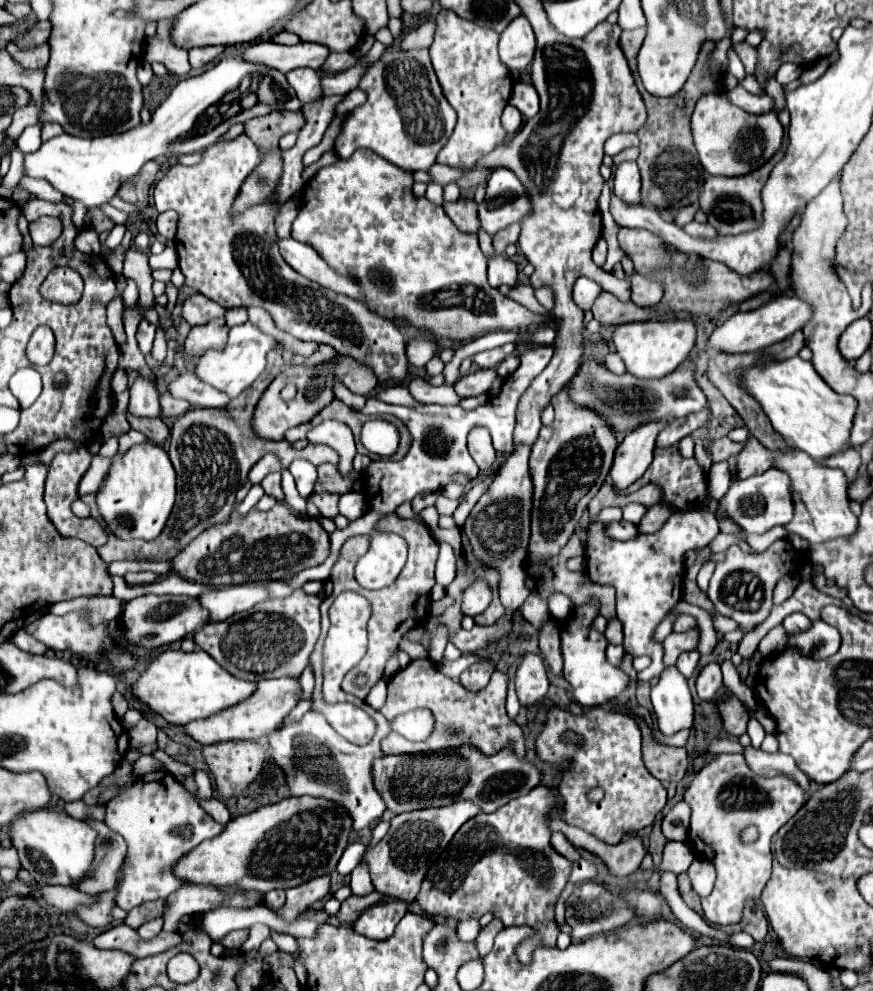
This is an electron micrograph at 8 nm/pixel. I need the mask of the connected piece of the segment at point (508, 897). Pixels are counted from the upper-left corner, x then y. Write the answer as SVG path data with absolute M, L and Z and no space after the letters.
M538 785L528 795L508 801L494 813L472 817L456 833L432 869L428 869L416 895L422 911L440 917L452 915L460 921L492 911L504 925L528 925L536 929L538 937L524 941L516 949L522 963L530 963L532 951L538 945L556 945L558 923L554 921L554 903L568 881L572 865L550 845L546 819L556 809L556 795L544 785Z

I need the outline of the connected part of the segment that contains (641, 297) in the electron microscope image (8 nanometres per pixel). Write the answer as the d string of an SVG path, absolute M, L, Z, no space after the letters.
M636 271L630 275L630 283L632 283L632 301L638 307L652 307L652 305L660 303L662 295L664 295L664 289L660 283L648 281L648 279L644 279L644 275L640 275Z

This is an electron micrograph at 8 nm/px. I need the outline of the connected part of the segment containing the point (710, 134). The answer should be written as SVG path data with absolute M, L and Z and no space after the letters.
M726 93L704 95L692 113L692 135L700 155L700 163L712 175L746 175L762 167L782 145L784 129L774 111L764 115L750 115L732 105Z

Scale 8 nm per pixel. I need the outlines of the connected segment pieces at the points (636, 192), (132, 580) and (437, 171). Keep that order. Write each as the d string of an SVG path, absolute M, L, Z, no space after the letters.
M622 163L614 171L614 195L628 205L640 203L640 171L638 165Z
M128 573L126 575L126 583L130 585L148 585L148 583L156 583L162 577L156 573Z
M432 165L430 167L430 175L434 179L434 183L438 185L448 185L450 181L454 181L456 177L460 177L460 169L448 169L448 165Z

